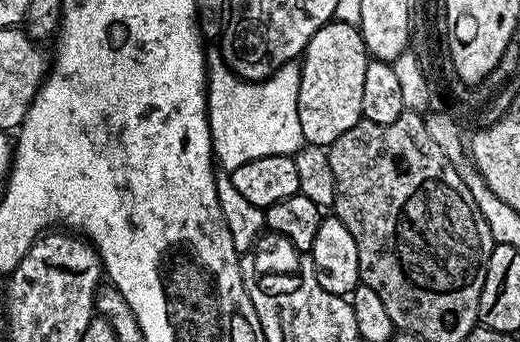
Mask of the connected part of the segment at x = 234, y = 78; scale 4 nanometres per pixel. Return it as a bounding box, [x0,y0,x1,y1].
[207,60,304,174]

